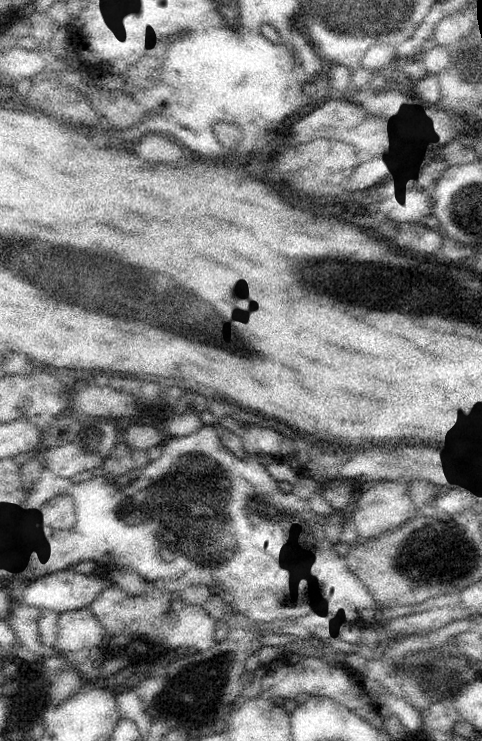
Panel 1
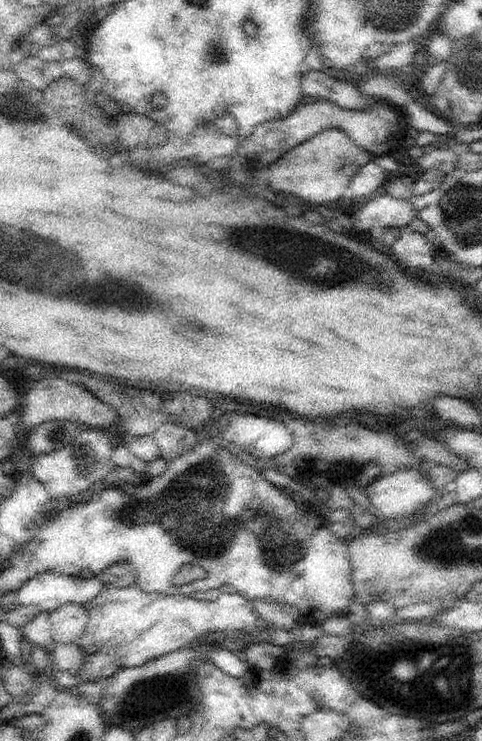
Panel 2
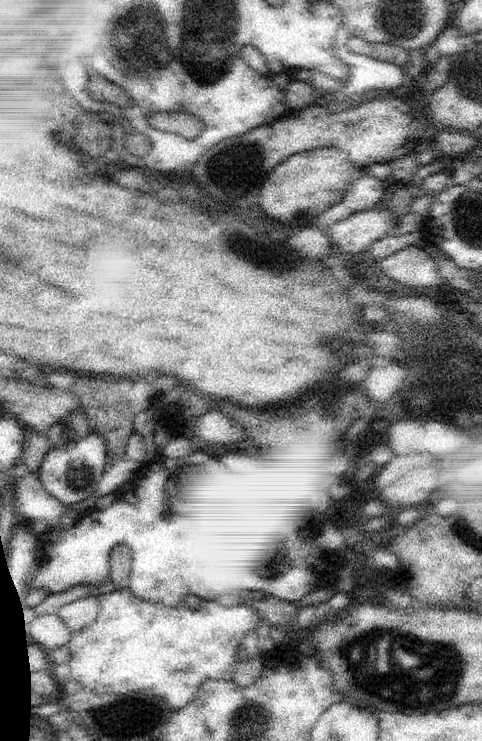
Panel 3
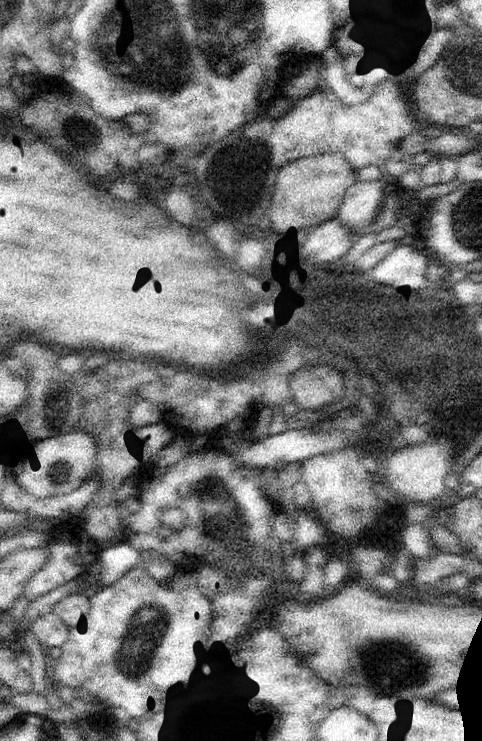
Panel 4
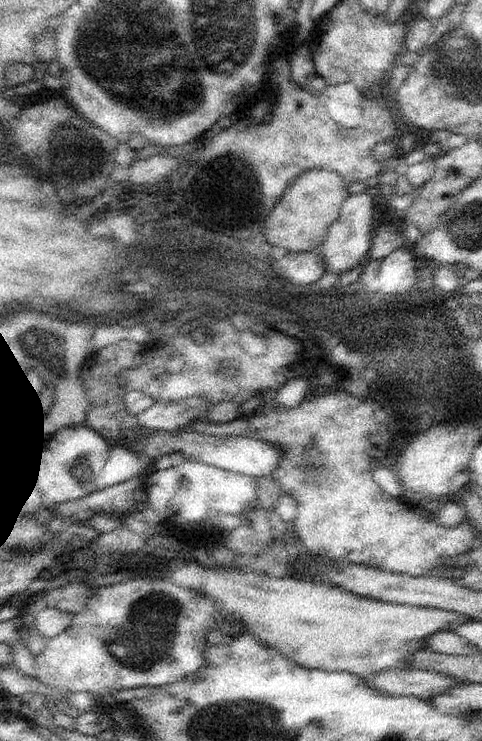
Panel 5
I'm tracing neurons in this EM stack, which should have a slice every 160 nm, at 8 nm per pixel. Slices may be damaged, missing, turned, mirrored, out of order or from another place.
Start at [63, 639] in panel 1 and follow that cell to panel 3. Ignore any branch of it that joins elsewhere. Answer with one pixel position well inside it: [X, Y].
[78, 615]

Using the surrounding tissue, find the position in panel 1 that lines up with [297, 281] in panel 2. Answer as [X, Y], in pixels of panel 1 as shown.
[283, 292]

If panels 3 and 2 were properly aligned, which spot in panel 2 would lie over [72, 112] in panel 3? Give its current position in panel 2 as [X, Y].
[82, 117]

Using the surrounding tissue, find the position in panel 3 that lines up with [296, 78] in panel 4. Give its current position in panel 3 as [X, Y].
[281, 88]

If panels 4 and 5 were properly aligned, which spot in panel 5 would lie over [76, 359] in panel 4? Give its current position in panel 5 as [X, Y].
[82, 354]

